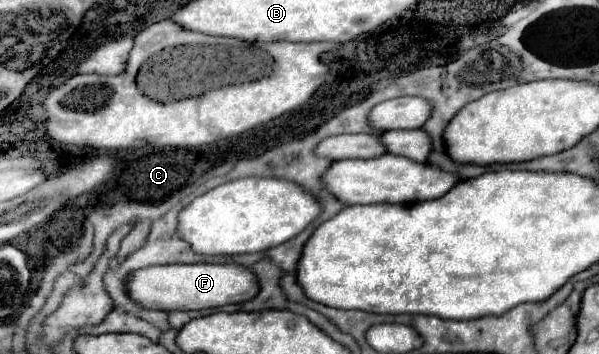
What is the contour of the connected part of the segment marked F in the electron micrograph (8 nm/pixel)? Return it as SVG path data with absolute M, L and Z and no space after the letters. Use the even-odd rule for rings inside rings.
M191 263L191 265L159 265L135 271L127 281L129 295L149 309L165 311L191 311L191 309L211 309L227 303L243 303L259 293L251 269L243 265L217 265L217 263Z

